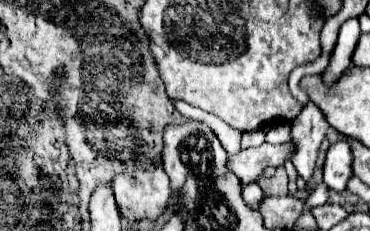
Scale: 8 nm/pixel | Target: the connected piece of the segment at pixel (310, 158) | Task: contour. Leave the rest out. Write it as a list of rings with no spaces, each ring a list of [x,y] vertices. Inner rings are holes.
[[[311,99],[303,107],[303,111],[291,121],[291,143],[295,147],[291,161],[305,181],[313,175],[317,151],[321,141],[325,139],[327,129],[329,123],[323,111],[319,111],[319,107]]]

